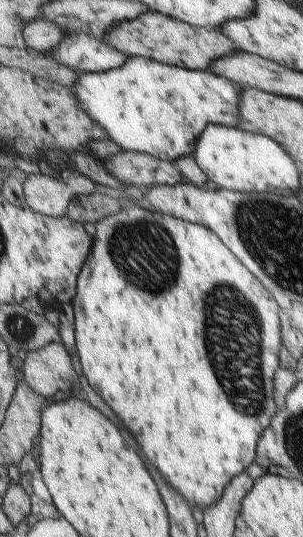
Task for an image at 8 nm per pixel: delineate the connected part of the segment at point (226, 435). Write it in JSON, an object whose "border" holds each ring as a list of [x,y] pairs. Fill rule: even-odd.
{"border":[[[134,205],[128,209],[122,208],[118,214],[110,215],[96,224],[92,252],[80,273],[72,306],[76,320],[74,332],[77,354],[81,368],[88,376],[90,384],[100,392],[100,396],[108,404],[112,404],[116,414],[122,416],[130,432],[140,442],[144,454],[148,456],[148,462],[154,464],[154,468],[164,476],[164,480],[174,490],[178,490],[193,508],[203,509],[214,504],[231,478],[243,473],[246,466],[254,460],[254,446],[258,446],[262,432],[270,426],[270,416],[274,416],[274,412],[278,409],[274,408],[274,402],[272,402],[272,376],[275,376],[276,368],[278,368],[281,322],[278,322],[280,316],[276,316],[276,302],[272,300],[272,296],[238,262],[238,258],[226,245],[204,225],[189,223]]]}

